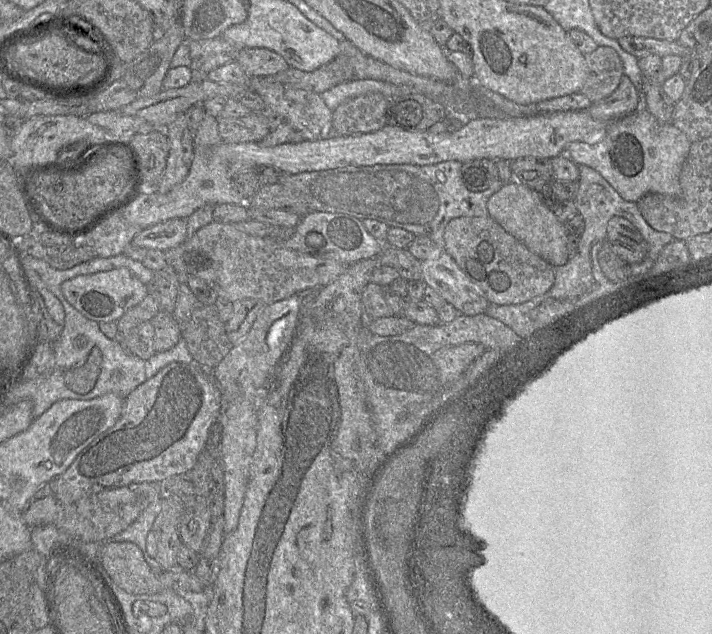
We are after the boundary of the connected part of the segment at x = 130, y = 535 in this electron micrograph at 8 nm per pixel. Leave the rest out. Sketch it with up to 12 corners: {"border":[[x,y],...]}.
{"border":[[154,499],[126,529],[109,541],[132,542],[154,570],[162,570],[146,549],[146,537],[160,510]]}

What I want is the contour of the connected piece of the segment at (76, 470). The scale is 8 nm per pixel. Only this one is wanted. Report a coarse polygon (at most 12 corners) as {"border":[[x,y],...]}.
{"border":[[172,362],[52,480],[71,505],[187,474],[221,391]]}

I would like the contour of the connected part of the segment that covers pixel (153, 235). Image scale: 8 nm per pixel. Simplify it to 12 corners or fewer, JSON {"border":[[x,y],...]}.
{"border":[[186,219],[142,229],[131,243],[165,252],[183,243]]}

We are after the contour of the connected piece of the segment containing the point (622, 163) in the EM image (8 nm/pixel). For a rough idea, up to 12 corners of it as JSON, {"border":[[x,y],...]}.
{"border":[[644,105],[564,154],[624,200],[680,196],[691,144]]}

